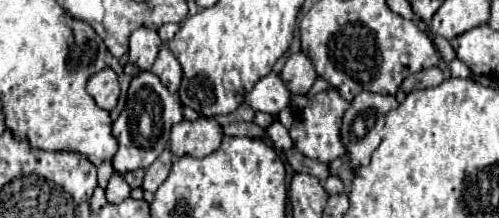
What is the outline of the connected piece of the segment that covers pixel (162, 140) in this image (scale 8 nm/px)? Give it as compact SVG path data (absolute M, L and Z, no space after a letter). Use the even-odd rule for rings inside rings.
M143 71L141 75L133 77L125 109L121 111L119 119L113 123L113 137L119 143L119 151L111 159L111 165L117 173L125 175L129 171L147 169L163 153L163 149L169 145L171 127L183 121L181 103L177 103L177 101L179 101L177 95L169 93L167 87L161 85L157 75L153 75L151 71ZM141 113L147 113L147 137L143 137L139 131Z

